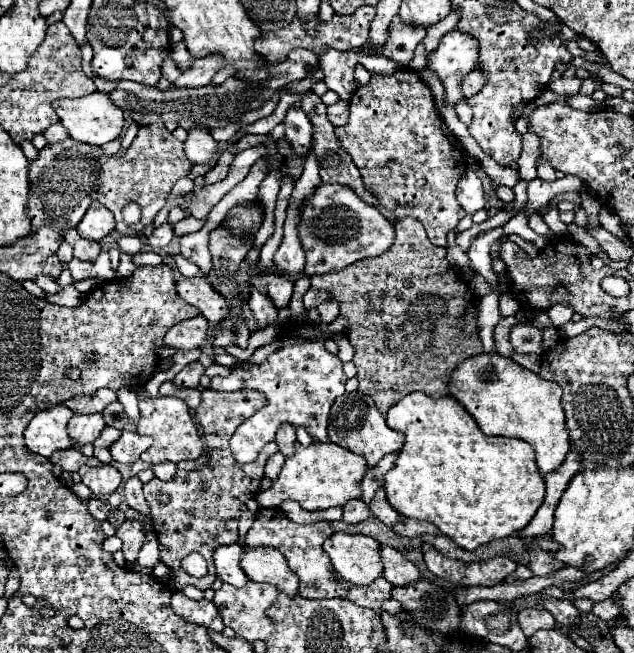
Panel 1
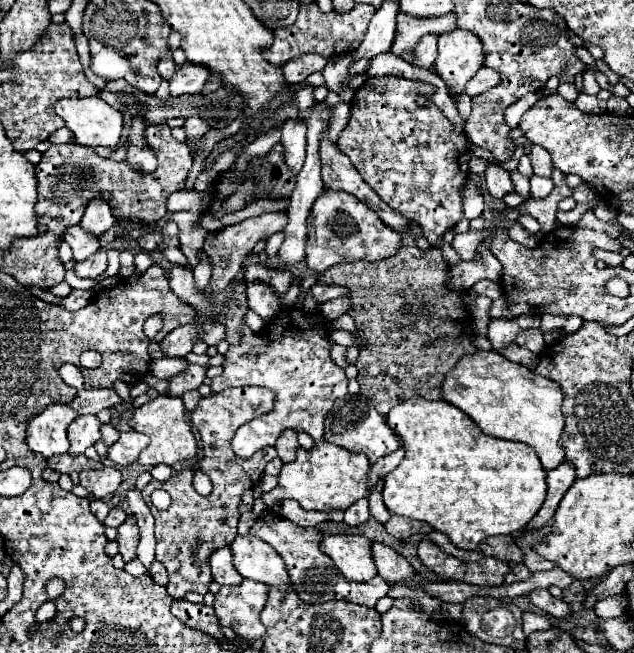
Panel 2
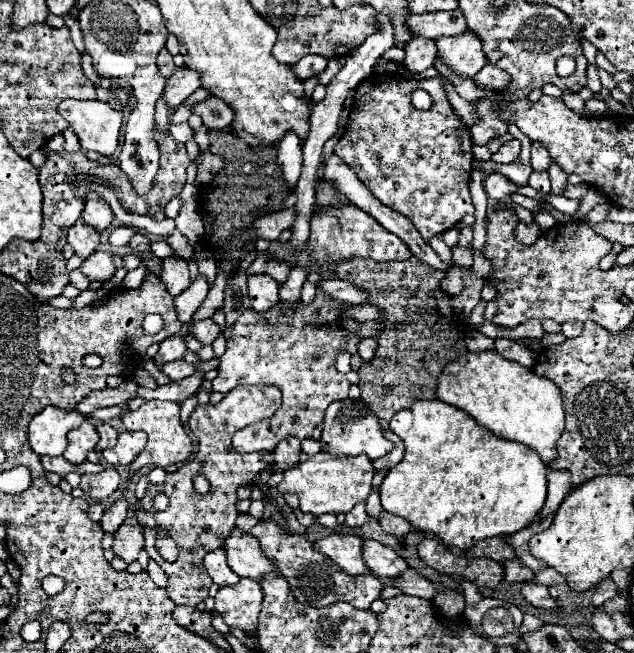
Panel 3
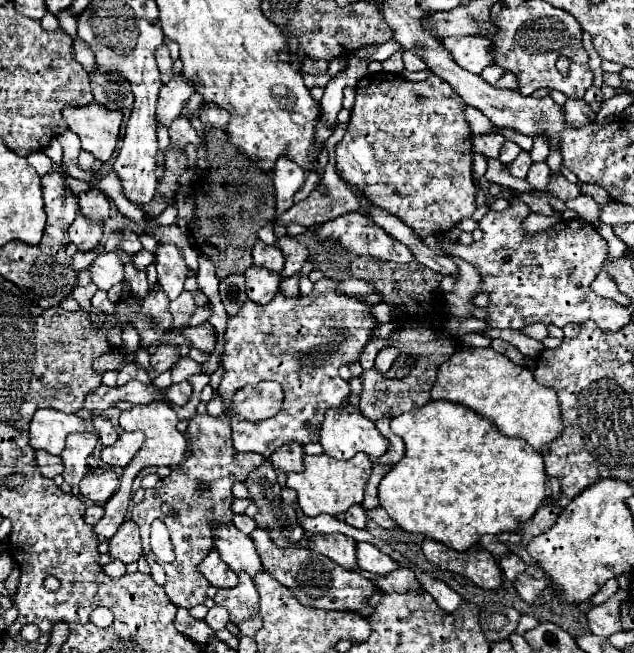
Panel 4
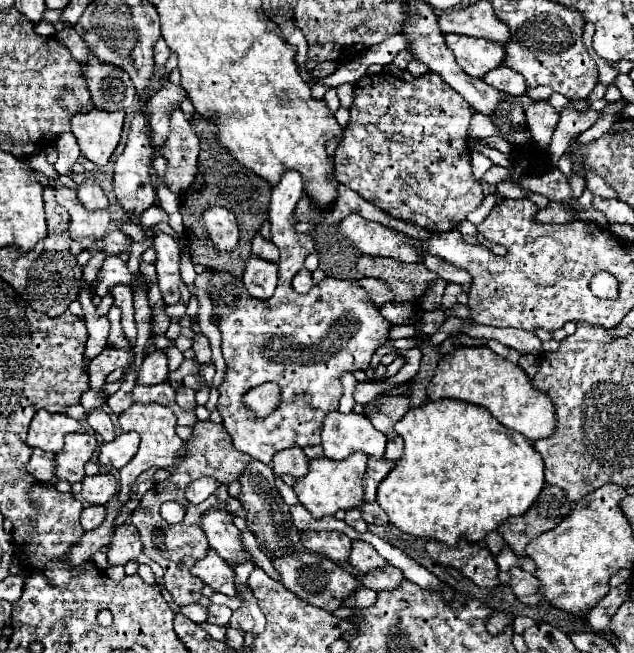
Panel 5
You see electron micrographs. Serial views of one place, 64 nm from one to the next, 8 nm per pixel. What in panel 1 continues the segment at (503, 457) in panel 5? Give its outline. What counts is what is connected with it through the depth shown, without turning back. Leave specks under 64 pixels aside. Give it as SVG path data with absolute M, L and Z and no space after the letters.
M422 392L408 394L386 412L386 422L406 436L396 466L384 476L384 490L390 506L406 518L436 524L438 530L450 536L460 548L476 550L494 538L512 536L528 526L544 502L544 478L538 472L534 448L518 438L482 434L474 418L454 398L430 398Z

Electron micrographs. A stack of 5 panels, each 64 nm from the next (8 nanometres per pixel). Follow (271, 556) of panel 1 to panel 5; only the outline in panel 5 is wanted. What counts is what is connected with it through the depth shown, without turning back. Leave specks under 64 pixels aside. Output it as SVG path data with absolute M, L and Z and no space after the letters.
M224 508L206 510L200 526L208 538L210 548L218 552L218 556L224 558L230 566L236 566L244 560L252 560L250 552L242 548L240 530L234 526L230 512L226 512Z

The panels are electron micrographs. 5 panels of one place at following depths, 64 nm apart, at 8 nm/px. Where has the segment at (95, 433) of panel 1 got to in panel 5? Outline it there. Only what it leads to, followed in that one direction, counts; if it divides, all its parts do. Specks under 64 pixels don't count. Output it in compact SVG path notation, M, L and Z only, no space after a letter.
M70 434L64 440L62 452L56 454L56 476L76 484L84 478L84 464L92 458L94 448L98 446L96 436L92 434Z

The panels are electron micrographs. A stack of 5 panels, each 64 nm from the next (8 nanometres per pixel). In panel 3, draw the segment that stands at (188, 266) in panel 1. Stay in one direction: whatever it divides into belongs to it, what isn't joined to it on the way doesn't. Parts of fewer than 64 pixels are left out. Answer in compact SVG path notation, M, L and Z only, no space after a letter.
M162 240L152 242L152 244L150 244L150 252L152 252L154 256L158 256L158 258L166 258L166 256L174 254L174 250L172 250L166 242L162 242Z

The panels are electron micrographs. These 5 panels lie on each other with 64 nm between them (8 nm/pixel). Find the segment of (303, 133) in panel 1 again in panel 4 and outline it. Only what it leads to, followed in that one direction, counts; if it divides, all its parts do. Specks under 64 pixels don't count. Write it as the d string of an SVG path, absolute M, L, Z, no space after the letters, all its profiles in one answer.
M286 156L278 158L274 170L274 194L276 194L274 222L278 222L278 216L294 204L294 194L302 188L304 180L306 180L306 172L298 164L288 160Z

